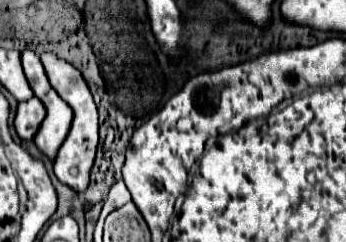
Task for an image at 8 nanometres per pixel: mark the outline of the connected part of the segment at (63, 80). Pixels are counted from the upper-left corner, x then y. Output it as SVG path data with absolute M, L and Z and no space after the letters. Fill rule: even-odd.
M48 52L42 54L40 58L42 58L44 70L46 70L46 76L48 76L52 88L58 92L58 96L74 112L74 120L72 120L72 128L68 132L68 138L60 146L58 156L54 160L54 174L62 184L72 188L74 192L84 192L88 188L88 182L90 182L90 168L94 164L96 146L98 146L98 110L96 110L96 104L92 100L92 94L88 90L86 80L72 64L68 64L66 60L60 60L58 56L48 54Z

